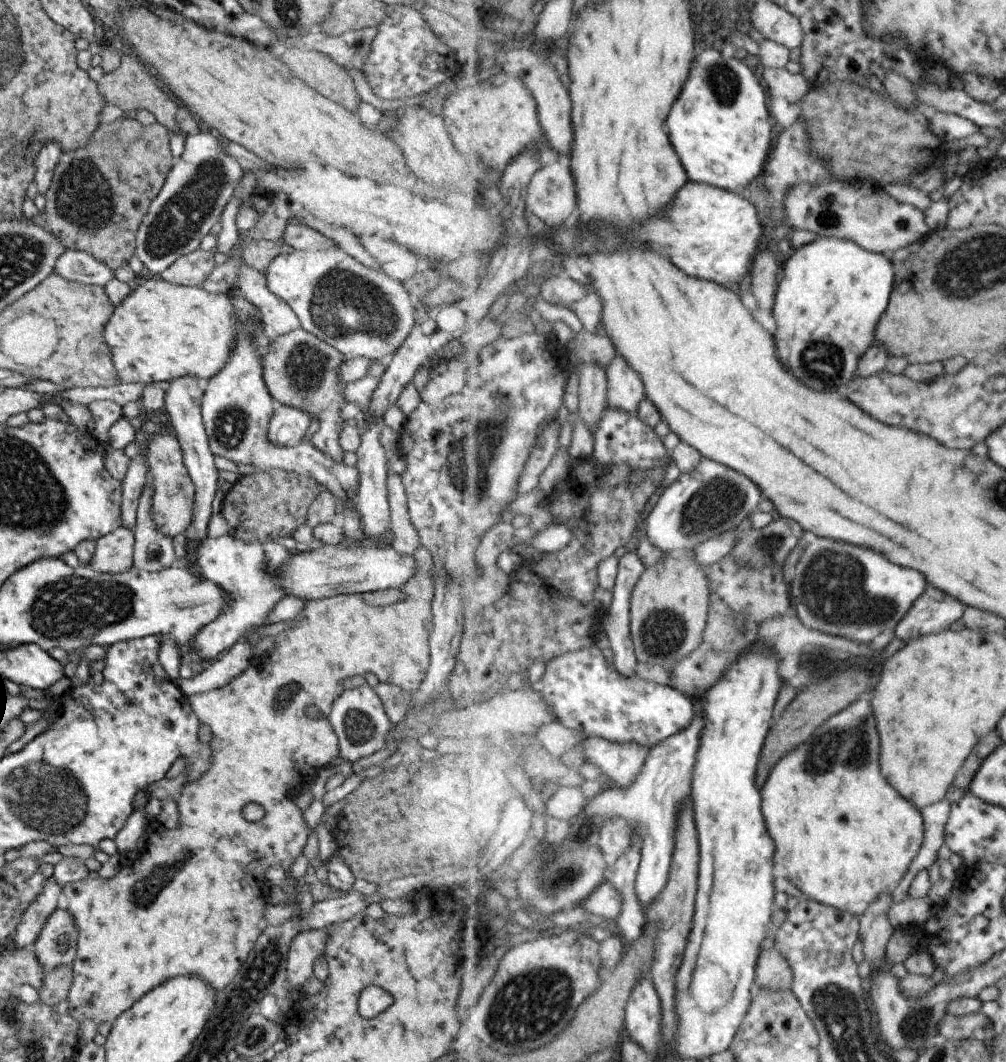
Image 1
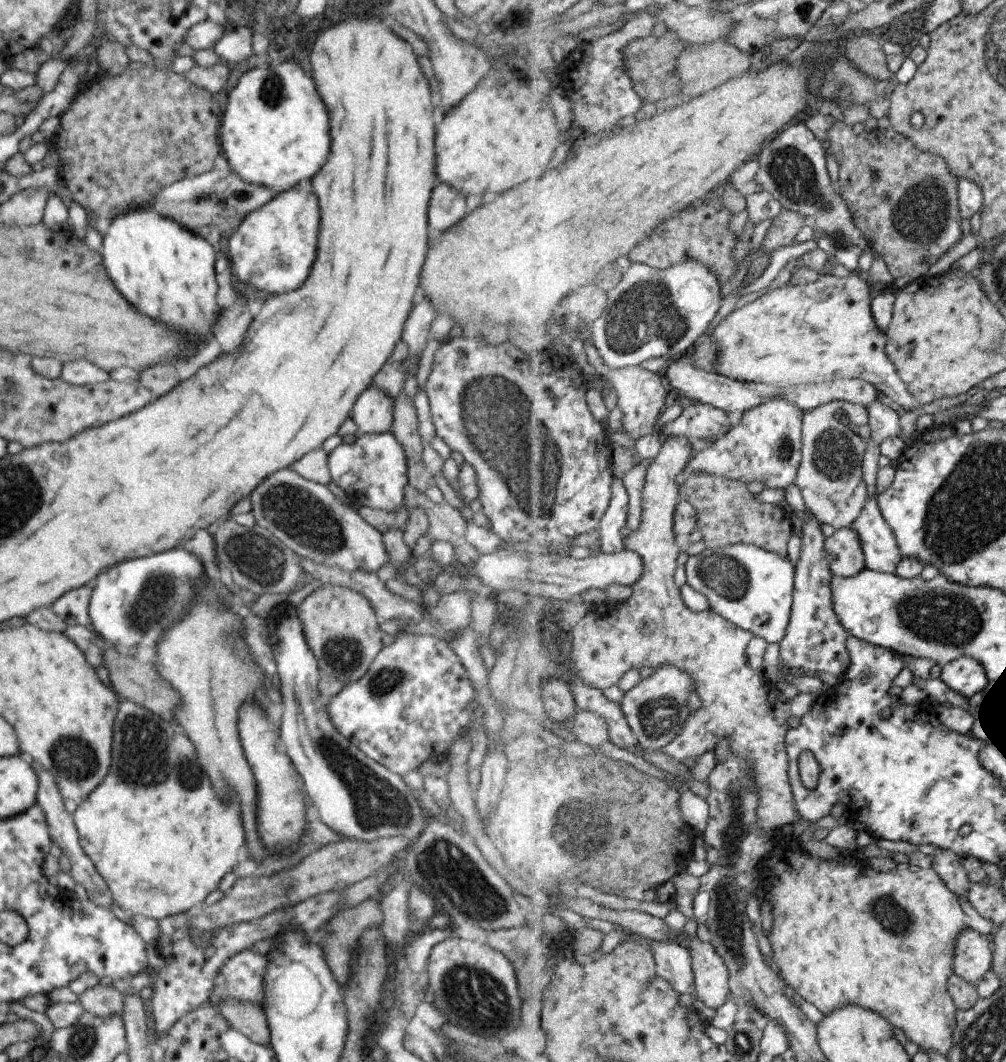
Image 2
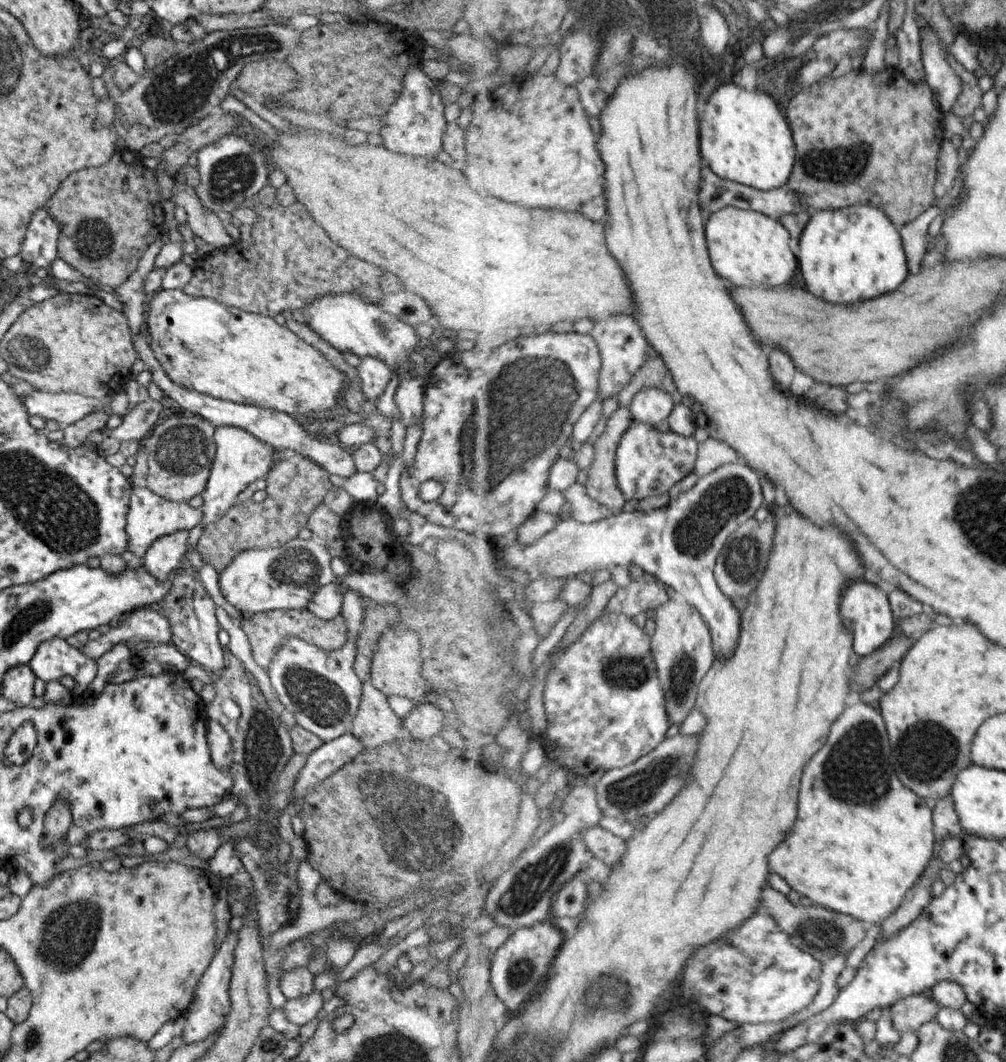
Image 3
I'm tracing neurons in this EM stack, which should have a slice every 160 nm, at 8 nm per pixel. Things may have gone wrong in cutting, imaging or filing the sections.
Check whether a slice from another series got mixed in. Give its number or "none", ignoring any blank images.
none

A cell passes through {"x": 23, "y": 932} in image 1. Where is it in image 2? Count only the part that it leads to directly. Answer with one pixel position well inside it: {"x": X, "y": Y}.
{"x": 945, "y": 862}

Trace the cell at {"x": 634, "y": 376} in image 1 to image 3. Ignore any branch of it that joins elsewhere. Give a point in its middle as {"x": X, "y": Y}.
{"x": 654, "y": 405}

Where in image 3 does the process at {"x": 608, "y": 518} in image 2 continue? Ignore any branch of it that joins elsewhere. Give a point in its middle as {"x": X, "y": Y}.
{"x": 318, "y": 688}

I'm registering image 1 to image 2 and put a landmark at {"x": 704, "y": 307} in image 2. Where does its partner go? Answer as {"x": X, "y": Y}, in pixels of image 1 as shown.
{"x": 301, "y": 307}

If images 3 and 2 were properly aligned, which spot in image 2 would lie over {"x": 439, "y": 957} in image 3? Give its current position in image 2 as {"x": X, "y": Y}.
{"x": 570, "y": 966}

